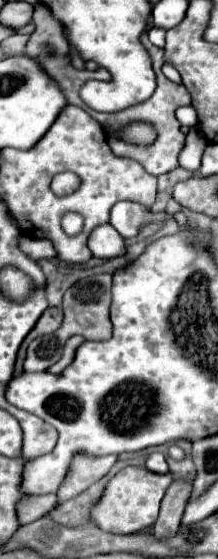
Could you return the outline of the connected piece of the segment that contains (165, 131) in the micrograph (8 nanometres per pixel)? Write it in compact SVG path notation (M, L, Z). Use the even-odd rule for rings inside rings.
M148 31L142 35L142 43L148 47L148 51L158 51L158 59L154 58L152 62L157 80L154 95L152 95L148 101L138 103L138 105L128 107L128 109L118 111L118 113L98 113L98 111L92 109L90 115L92 115L98 123L102 123L102 127L106 127L106 133L108 133L107 141L113 153L120 155L120 157L136 159L136 161L142 163L144 169L146 169L148 173L152 173L152 175L162 175L162 173L170 173L170 171L174 171L174 169L178 167L178 155L180 155L180 151L184 149L186 135L180 131L180 123L176 121L174 111L176 111L178 107L182 107L182 105L190 105L190 95L188 95L188 91L186 91L184 85L176 85L176 83L172 83L170 79L164 77L164 73L162 73L164 51L158 49L158 47L154 47L154 45L150 43ZM136 121L150 123L150 125L156 129L156 141L154 141L152 145L146 145L146 147L144 147L144 145L132 145L132 143L122 141L122 139L118 137L118 133L120 133L126 125L136 123Z

